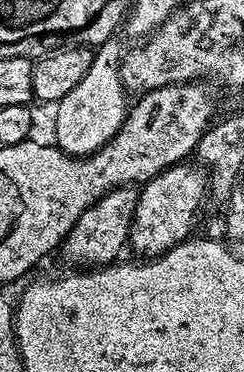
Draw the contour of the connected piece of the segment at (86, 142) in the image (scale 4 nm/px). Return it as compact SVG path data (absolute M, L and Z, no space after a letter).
M114 36L94 51L92 65L75 89L55 104L55 144L74 158L92 155L107 144L122 128L128 114L127 92L122 81L122 57L125 46L121 38Z

